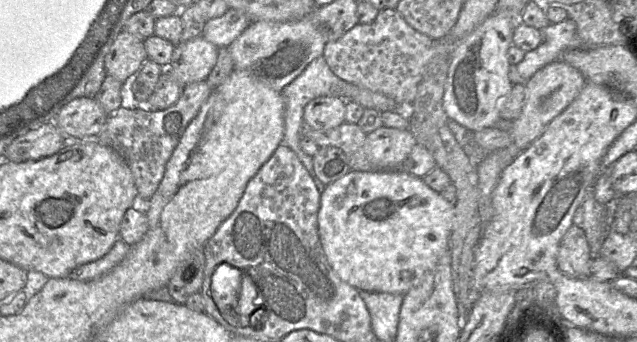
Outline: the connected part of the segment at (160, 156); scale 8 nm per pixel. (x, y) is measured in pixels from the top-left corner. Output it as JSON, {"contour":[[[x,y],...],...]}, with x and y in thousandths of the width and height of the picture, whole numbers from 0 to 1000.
{"contour":[[[323,234],[305,240],[289,251],[279,295],[264,316],[226,322],[187,313],[170,339],[165,371],[148,409],[190,453],[206,497],[217,570],[224,582],[235,585],[246,556],[284,398],[331,269]]]}

